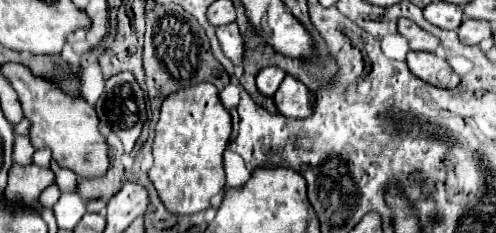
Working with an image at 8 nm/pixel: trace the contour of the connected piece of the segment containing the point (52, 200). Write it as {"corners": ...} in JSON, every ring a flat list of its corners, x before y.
{"corners":[[52,184,52,186,48,186,48,188,40,194,38,204,40,204,42,208,52,208,52,206,58,202,58,198,60,198,60,190,58,190,56,184]]}

